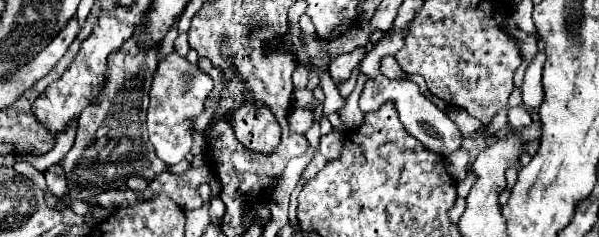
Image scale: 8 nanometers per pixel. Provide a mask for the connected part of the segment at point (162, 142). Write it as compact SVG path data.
M175 52L159 60L159 68L151 84L151 104L147 112L147 128L151 144L155 146L157 156L165 164L181 162L193 144L193 120L205 110L205 102L213 92L213 80L197 64L191 64L187 58L177 56Z

